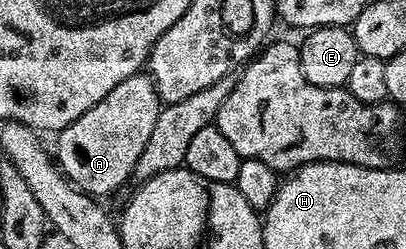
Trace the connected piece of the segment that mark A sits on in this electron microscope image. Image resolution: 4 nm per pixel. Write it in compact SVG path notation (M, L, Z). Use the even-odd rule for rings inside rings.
M138 72L127 76L123 84L115 84L115 88L111 88L111 92L107 92L107 96L103 96L103 100L95 104L95 108L83 112L79 120L75 120L56 135L55 161L62 175L81 193L98 200L104 199L104 194L115 193L125 181L134 177L133 169L139 161L139 156L143 156L143 148L147 148L147 140L151 140L151 131L155 129L155 120L159 120L162 105L153 79L148 73Z

